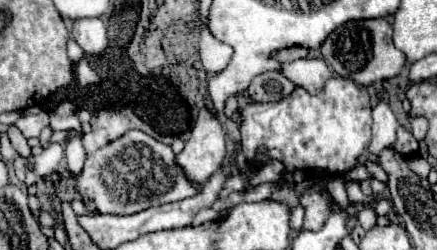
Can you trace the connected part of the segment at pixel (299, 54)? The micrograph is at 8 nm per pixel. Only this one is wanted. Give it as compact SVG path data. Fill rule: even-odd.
M294 46L294 47L280 50L275 55L275 57L279 62L284 63L284 61L290 62L290 61L294 61L296 59L305 58L308 56L308 54L309 54L308 48L302 47L302 46Z

